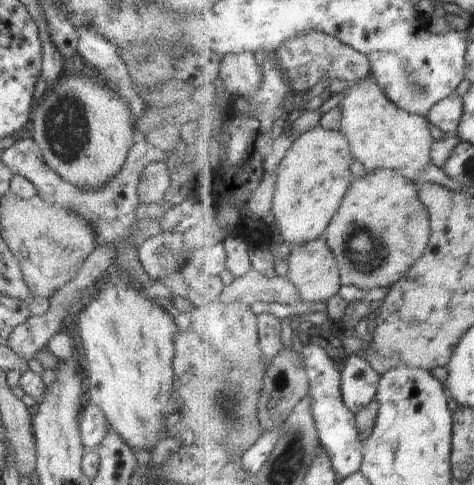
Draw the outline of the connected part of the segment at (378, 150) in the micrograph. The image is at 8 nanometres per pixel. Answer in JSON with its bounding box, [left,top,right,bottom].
[341,77,436,182]

